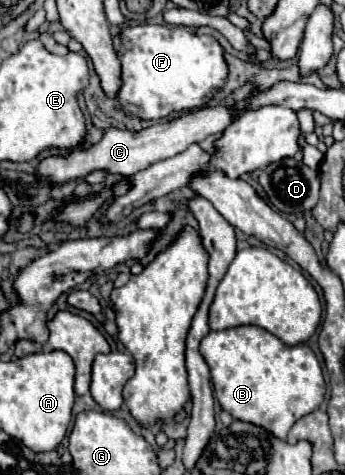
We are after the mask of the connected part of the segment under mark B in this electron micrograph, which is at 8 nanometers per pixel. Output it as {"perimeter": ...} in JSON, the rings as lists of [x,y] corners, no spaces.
{"perimeter":[[[244,325],[210,331],[200,343],[200,353],[210,367],[214,397],[220,407],[238,421],[258,425],[282,441],[292,425],[318,409],[324,399],[326,383],[314,351],[308,345],[288,347],[262,327]]]}

